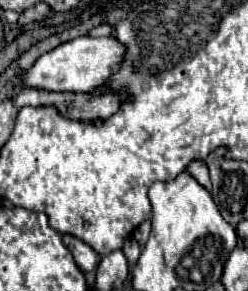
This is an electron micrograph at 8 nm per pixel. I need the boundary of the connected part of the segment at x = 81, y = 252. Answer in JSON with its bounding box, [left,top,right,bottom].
[62,234,98,272]

